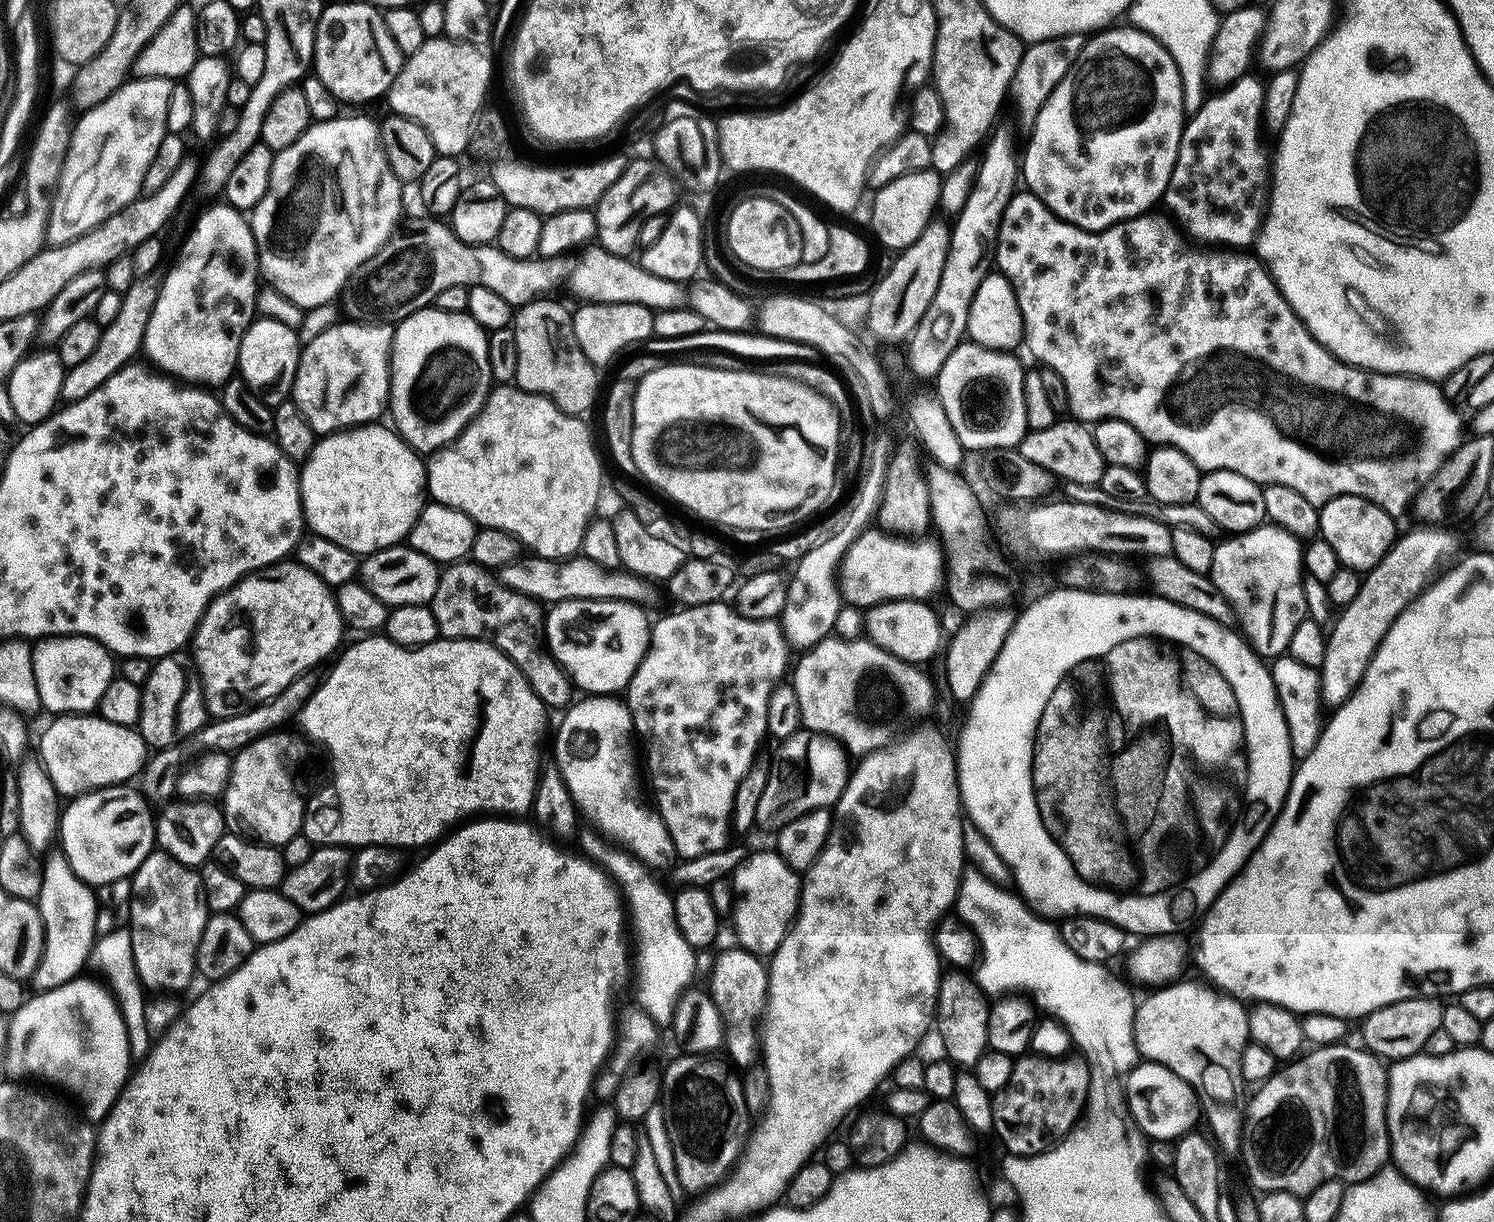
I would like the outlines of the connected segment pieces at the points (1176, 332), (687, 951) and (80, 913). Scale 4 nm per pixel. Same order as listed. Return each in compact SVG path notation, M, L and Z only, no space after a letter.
M1027 190L1017 191L1002 214L996 229L995 267L1000 267L997 268L999 275L1006 277L1016 292L1024 319L1023 343L1026 348L1028 344L1033 358L1041 360L1039 363L1043 367L1054 370L1054 374L1062 378L1068 395L1068 412L1080 422L1130 422L1130 426L1134 426L1134 430L1138 430L1149 445L1182 450L1204 472L1242 474L1242 478L1250 478L1261 486L1290 486L1290 490L1298 490L1306 502L1317 506L1339 496L1361 496L1382 506L1382 510L1394 518L1400 518L1407 508L1409 511L1424 483L1462 443L1460 416L1452 409L1455 408L1453 401L1444 397L1443 387L1431 380L1421 380L1419 376L1369 372L1340 360L1310 334L1308 327L1300 321L1276 287L1268 269L1255 255L1243 256L1245 253L1240 250L1203 252L1200 246L1184 249L1185 233L1167 215L1152 215L1135 216L1111 224L1100 232L1088 232L1053 214Z
M600 840L589 846L587 855L607 871L626 901L630 928L636 931L636 992L640 995L639 1003L649 1006L655 1002L656 996L669 996L672 1002L676 1002L693 983L691 980L696 972L697 953L678 930L678 922L674 918L673 893L667 892L652 877L655 875L648 865L640 863L627 851Z
M49 851L42 860L44 866L44 890L42 897L39 899L38 907L40 920L44 923L44 953L40 955L38 966L33 970L30 977L30 984L33 984L33 989L41 992L49 992L52 988L57 988L66 982L77 979L83 973L80 971L89 963L92 945L96 943L98 937L96 932L98 908L96 908L96 896L92 893L95 892L93 885L82 882L78 878L78 874L74 874L74 870L64 856L63 851L55 851Z

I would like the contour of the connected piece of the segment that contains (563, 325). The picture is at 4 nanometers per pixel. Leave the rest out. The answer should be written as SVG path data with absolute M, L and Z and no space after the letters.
M537 298L529 304L519 305L514 312L514 342L518 342L517 388L545 396L554 401L570 416L583 417L596 400L600 380L596 377L597 365L588 361L574 338L572 312L564 309L552 298Z

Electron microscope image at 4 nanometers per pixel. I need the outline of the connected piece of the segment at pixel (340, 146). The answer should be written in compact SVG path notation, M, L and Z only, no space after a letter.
M338 114L333 120L318 120L309 124L308 129L298 138L298 142L286 146L286 150L275 153L272 158L272 169L270 170L270 186L266 186L266 194L262 194L262 202L251 209L250 223L254 242L256 243L256 256L260 260L259 275L268 279L267 283L279 296L283 296L289 305L297 304L300 310L307 310L314 306L333 303L336 295L345 291L346 285L352 275L378 251L389 238L397 231L396 223L400 220L400 188L402 182L390 170L390 162L384 153L384 147L380 141L380 129L377 121L368 116L344 116Z

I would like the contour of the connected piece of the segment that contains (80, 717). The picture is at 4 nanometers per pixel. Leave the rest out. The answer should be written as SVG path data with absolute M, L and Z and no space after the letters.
M60 714L40 736L38 759L57 793L75 798L100 788L124 786L145 767L150 749L136 728L106 722L99 714Z

